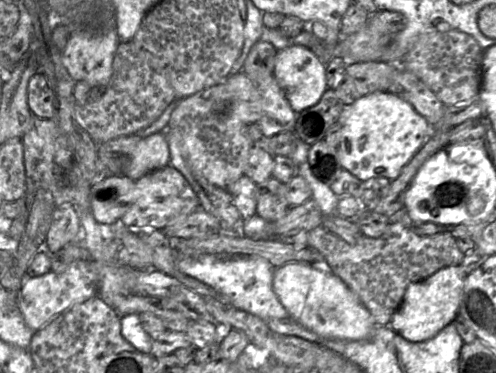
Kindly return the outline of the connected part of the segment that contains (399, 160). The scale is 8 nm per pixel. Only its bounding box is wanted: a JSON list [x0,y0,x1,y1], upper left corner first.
[337,92,432,181]

